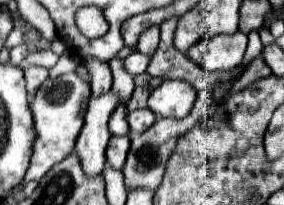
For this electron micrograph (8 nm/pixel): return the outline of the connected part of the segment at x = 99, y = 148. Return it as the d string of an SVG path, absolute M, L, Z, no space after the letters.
M112 91L102 97L92 97L84 127L76 141L76 155L80 157L82 169L88 177L98 177L106 165L106 147L108 147L108 117L114 111L118 99Z

